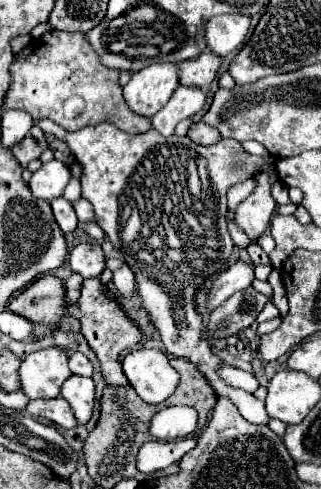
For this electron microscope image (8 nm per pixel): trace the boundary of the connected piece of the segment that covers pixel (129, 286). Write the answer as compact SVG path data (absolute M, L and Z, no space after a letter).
M125 262L113 272L113 286L121 296L131 296L135 292L135 276Z

